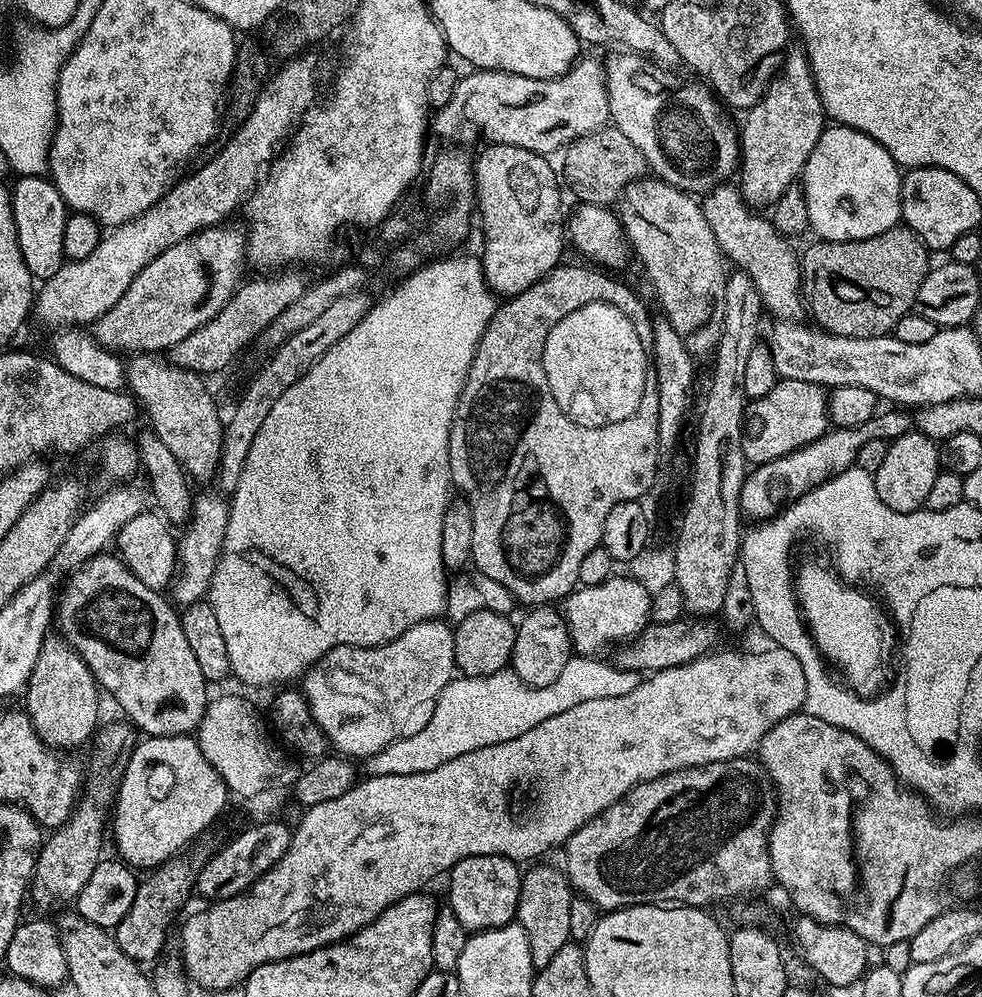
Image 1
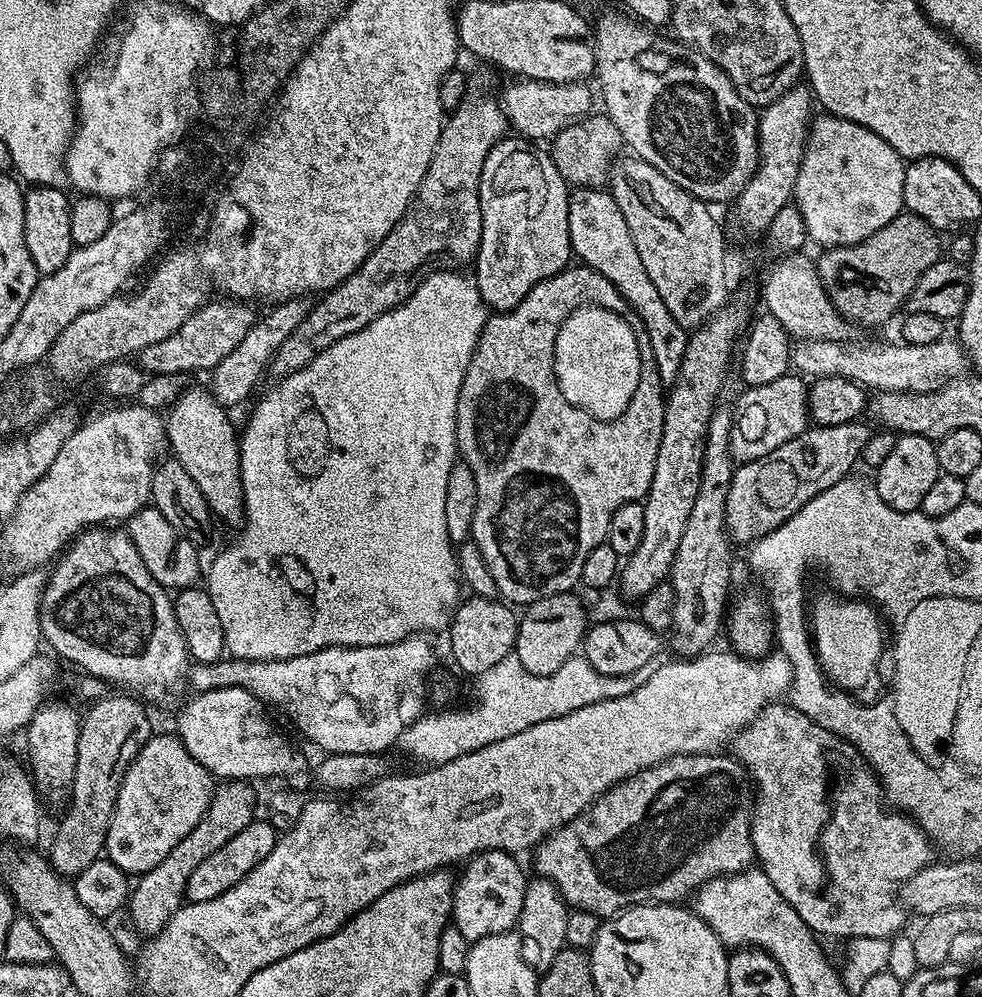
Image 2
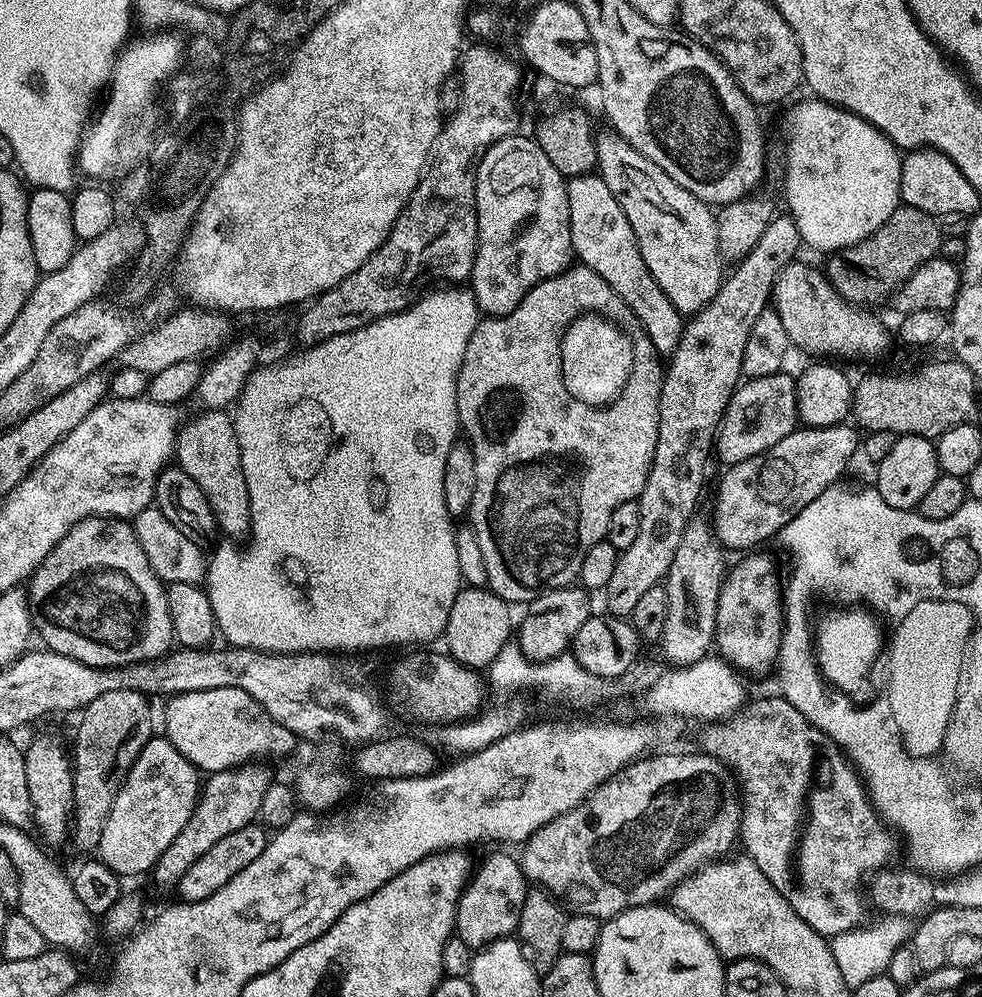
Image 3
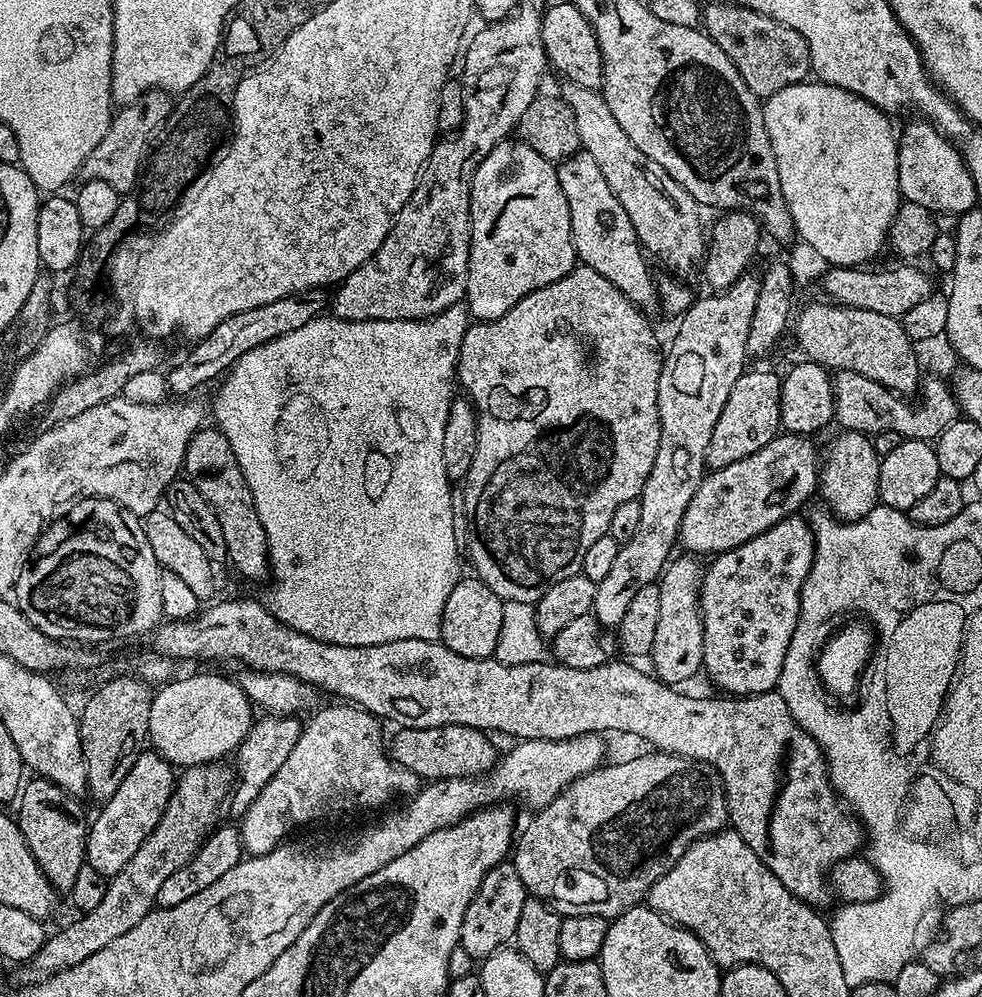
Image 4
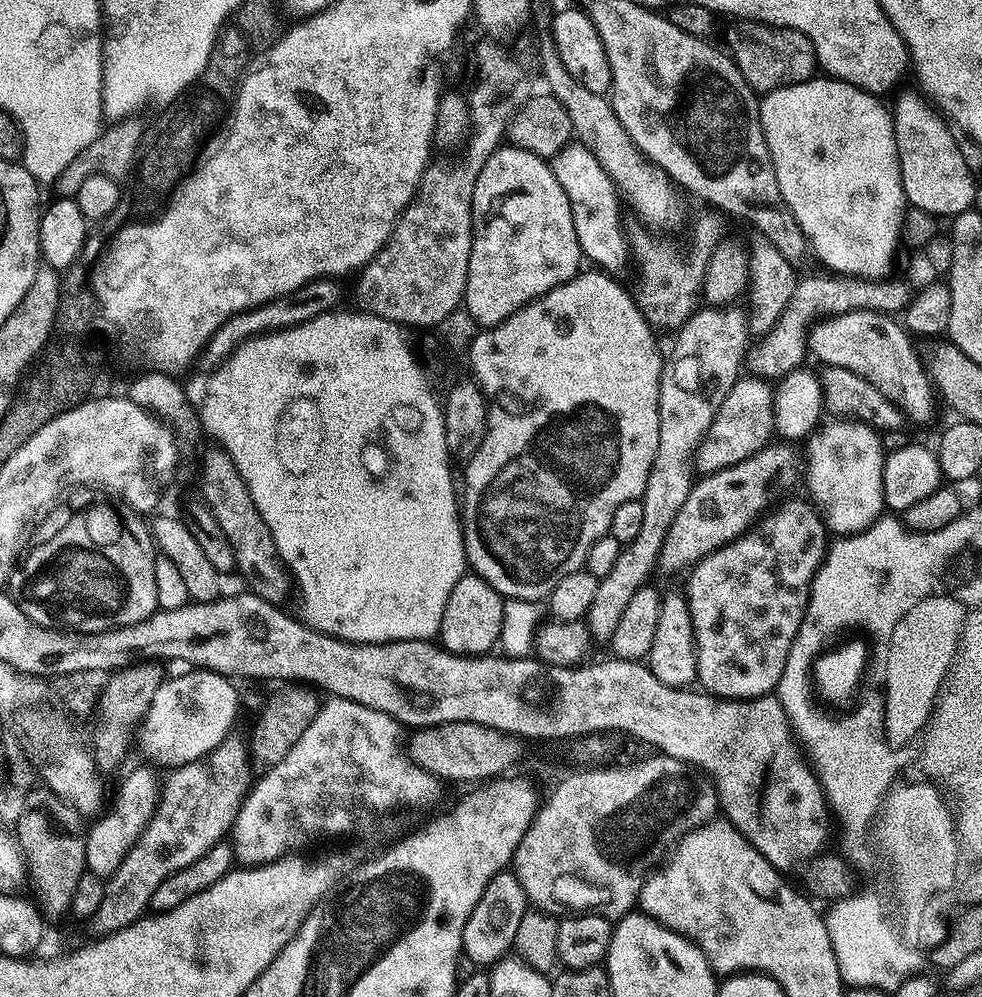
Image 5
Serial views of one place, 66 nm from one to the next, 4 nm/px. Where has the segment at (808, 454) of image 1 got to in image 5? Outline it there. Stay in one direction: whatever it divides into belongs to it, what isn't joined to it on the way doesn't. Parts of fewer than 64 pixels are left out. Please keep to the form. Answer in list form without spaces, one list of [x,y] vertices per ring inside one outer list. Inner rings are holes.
[[[772,442],[734,466],[701,475],[693,483],[686,502],[682,502],[682,510],[678,510],[670,522],[658,557],[659,570],[683,573],[691,569],[703,556],[726,546],[747,531],[769,507],[768,495],[783,497],[787,493],[784,491],[796,480],[792,452],[788,448],[791,447]]]

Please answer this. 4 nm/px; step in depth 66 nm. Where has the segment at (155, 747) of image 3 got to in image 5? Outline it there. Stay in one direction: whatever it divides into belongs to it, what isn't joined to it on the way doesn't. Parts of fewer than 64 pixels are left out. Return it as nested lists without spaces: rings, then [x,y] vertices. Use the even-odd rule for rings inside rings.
[[[151,767],[136,768],[120,784],[120,793],[116,796],[116,805],[107,811],[100,819],[95,821],[96,824],[87,829],[84,837],[86,846],[86,868],[87,871],[94,873],[96,876],[110,878],[122,866],[122,858],[130,854],[134,842],[142,834],[142,830],[148,825],[148,822],[154,810],[156,803],[160,801],[161,781],[156,781],[157,773]]]

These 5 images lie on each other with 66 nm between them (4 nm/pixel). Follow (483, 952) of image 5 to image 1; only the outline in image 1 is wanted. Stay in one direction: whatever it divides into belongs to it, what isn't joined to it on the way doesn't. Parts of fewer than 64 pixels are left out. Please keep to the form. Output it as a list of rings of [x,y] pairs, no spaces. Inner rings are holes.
[[[471,856],[462,858],[447,873],[447,907],[454,910],[454,918],[462,922],[468,933],[501,928],[516,920],[522,868],[517,861],[504,856]]]

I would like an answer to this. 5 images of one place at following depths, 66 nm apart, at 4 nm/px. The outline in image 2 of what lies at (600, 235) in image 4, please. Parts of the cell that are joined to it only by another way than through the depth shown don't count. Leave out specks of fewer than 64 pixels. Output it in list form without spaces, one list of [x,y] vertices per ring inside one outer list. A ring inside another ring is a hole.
[[[603,187],[576,188],[568,198],[568,221],[570,222],[570,242],[575,259],[585,268],[595,268],[622,294],[628,307],[635,310],[640,319],[640,324],[646,330],[646,338],[650,338],[650,350],[654,350],[654,358],[658,366],[658,374],[666,386],[676,381],[678,370],[682,366],[682,354],[686,352],[689,333],[666,310],[666,302],[662,302],[662,294],[658,294],[658,286],[650,282],[650,274],[646,274],[646,266],[642,266],[642,258],[638,258],[638,246],[634,246],[634,238],[626,226],[626,218],[622,218],[622,210],[618,210],[618,202],[614,202],[611,191]]]

